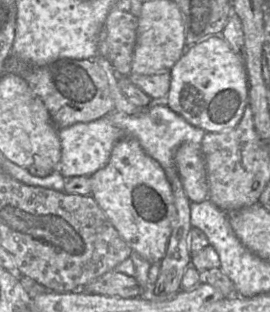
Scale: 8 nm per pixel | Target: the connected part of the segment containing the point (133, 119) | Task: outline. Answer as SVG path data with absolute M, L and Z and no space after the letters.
M166 96L152 100L145 110L134 115L113 111L110 114L87 123L75 123L58 130L61 143L61 159L57 171L64 178L91 176L109 161L114 145L125 137L135 138L143 151L157 161L165 171L168 181L178 177L174 154L186 142L200 145L206 133L203 129L187 122L167 106Z

